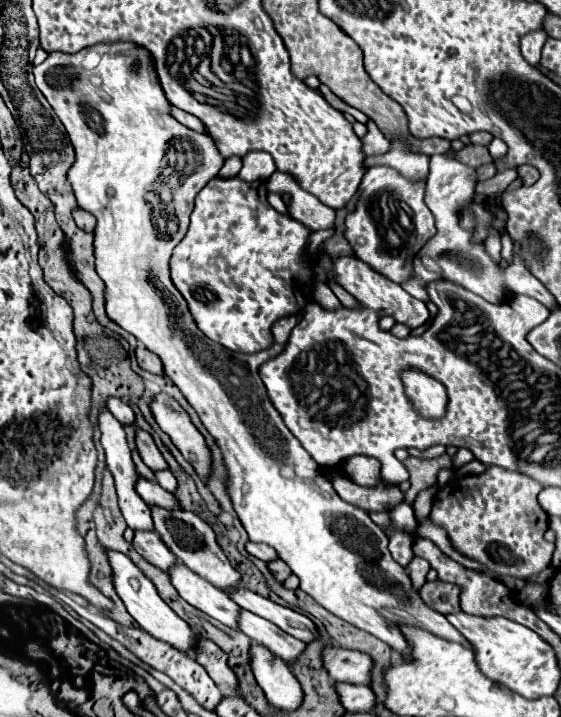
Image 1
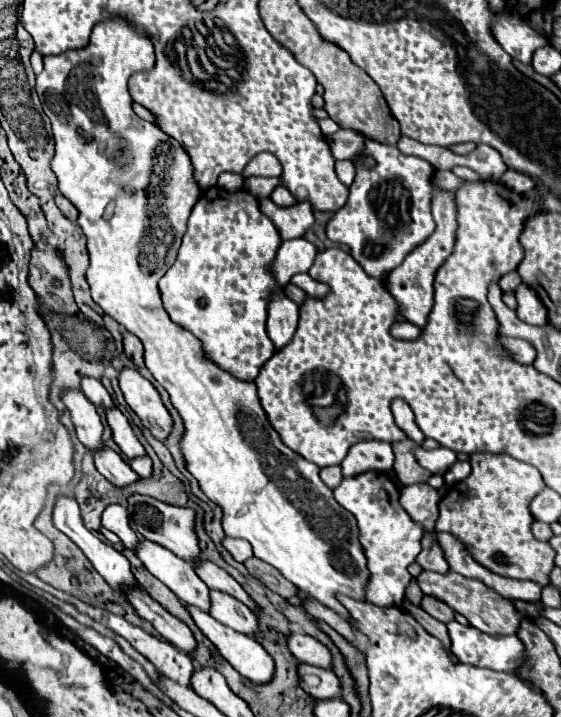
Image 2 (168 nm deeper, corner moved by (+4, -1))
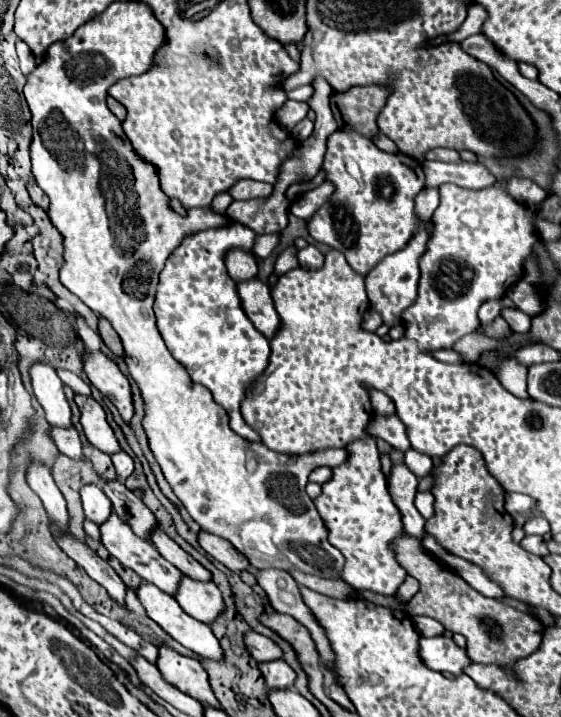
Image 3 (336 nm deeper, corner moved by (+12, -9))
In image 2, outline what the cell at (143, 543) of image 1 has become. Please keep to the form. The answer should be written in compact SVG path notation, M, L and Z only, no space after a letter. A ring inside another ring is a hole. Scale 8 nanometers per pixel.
M112 504L110 508L104 510L102 526L108 528L110 532L114 532L128 550L134 550L136 552L140 540L138 540L138 534L130 526L130 520L126 516L126 510L120 504Z

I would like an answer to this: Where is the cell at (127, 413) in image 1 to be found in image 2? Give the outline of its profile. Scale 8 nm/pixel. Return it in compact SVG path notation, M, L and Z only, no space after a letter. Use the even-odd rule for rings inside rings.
M84 378L84 380L82 380L82 390L84 390L86 398L88 398L94 406L102 408L104 412L108 412L110 408L116 408L114 402L112 402L112 396L108 394L108 390L102 386L100 380L96 380L96 378Z

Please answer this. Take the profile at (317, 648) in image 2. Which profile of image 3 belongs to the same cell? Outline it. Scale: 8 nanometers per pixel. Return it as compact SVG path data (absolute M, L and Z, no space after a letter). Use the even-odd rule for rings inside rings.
M252 630L244 632L244 646L248 650L248 654L258 660L258 662L268 662L268 660L276 660L282 656L282 650L266 636L256 634Z

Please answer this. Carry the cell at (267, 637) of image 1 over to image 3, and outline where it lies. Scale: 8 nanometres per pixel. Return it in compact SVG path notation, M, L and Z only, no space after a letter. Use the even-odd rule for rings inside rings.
M182 576L178 590L176 590L176 602L180 608L190 614L192 618L208 624L220 616L224 610L222 594L216 588L214 582L200 582L190 576Z

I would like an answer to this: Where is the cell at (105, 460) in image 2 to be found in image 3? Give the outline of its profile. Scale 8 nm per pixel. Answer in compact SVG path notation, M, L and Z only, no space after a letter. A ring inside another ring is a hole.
M50 426L50 438L62 454L66 454L70 458L80 458L82 456L82 444L80 444L78 432L74 428Z

